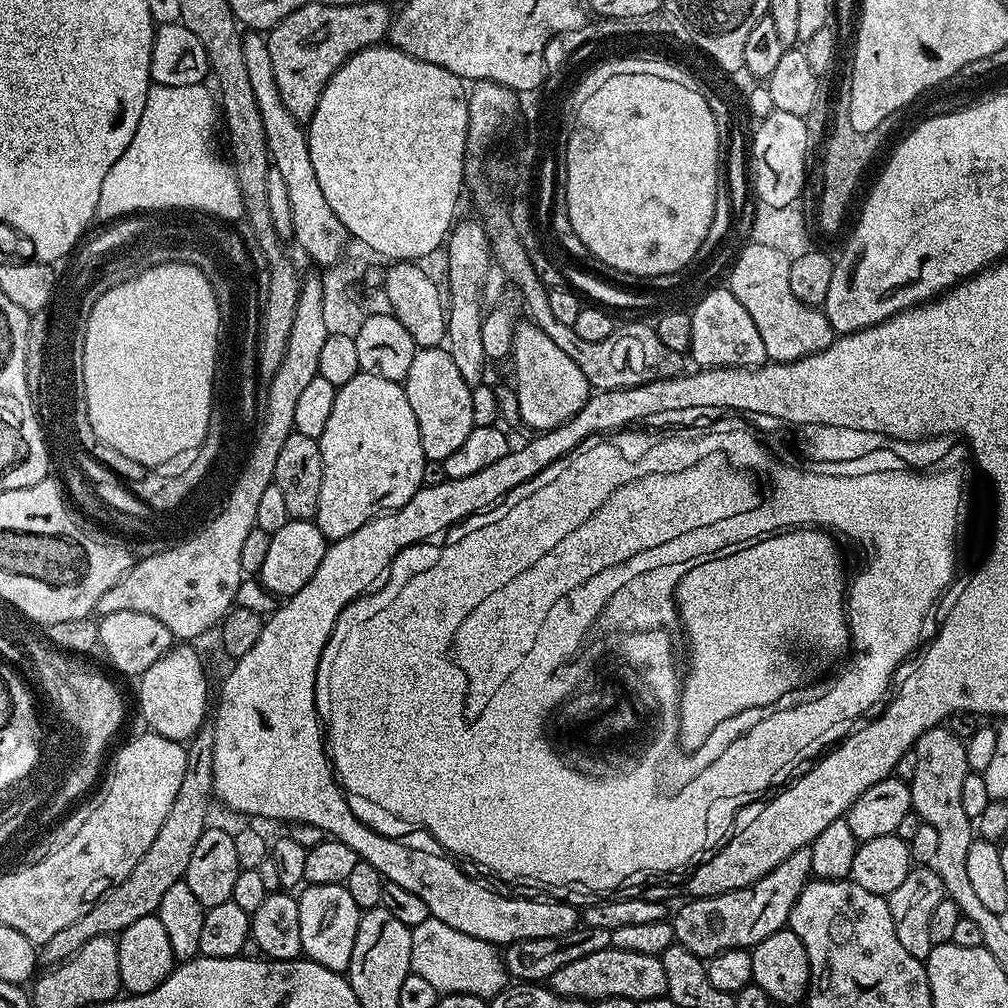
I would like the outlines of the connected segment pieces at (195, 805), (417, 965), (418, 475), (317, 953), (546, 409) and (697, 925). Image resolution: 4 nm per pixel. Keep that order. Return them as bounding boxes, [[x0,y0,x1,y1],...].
[[38,726,214,966],[411,916,510,998],[314,372,424,542],[298,884,362,973],[510,322,590,433],[670,847,812,958]]

